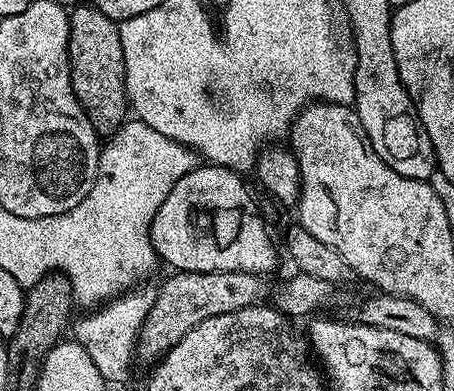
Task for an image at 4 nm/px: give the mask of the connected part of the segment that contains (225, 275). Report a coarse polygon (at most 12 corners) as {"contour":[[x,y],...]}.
{"contour":[[238,270],[170,273],[136,357],[156,363],[195,324],[260,306],[266,279]]}

